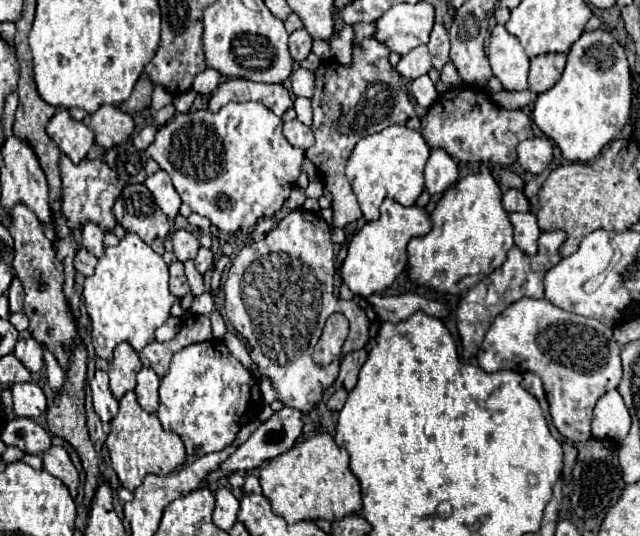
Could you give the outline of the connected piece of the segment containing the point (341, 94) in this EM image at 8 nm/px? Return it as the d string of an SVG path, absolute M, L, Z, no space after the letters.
M354 23L352 27L358 41L352 49L352 65L340 65L336 59L322 61L326 73L316 77L316 91L312 95L312 131L316 135L316 143L306 149L306 157L318 167L324 187L332 193L334 227L346 227L362 217L356 195L344 175L344 167L354 145L362 137L382 131L388 125L404 125L410 117L416 117L406 87L400 81L402 77L388 61L390 49L374 37L376 23Z

